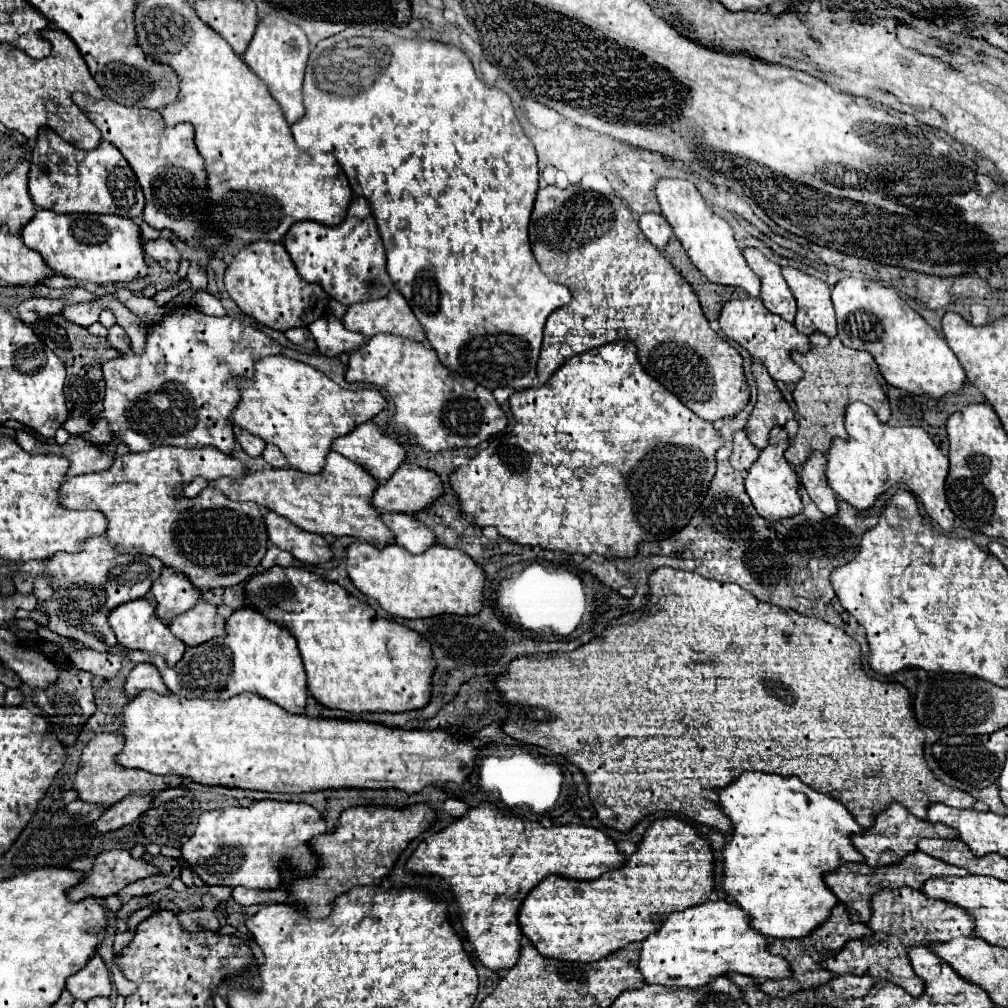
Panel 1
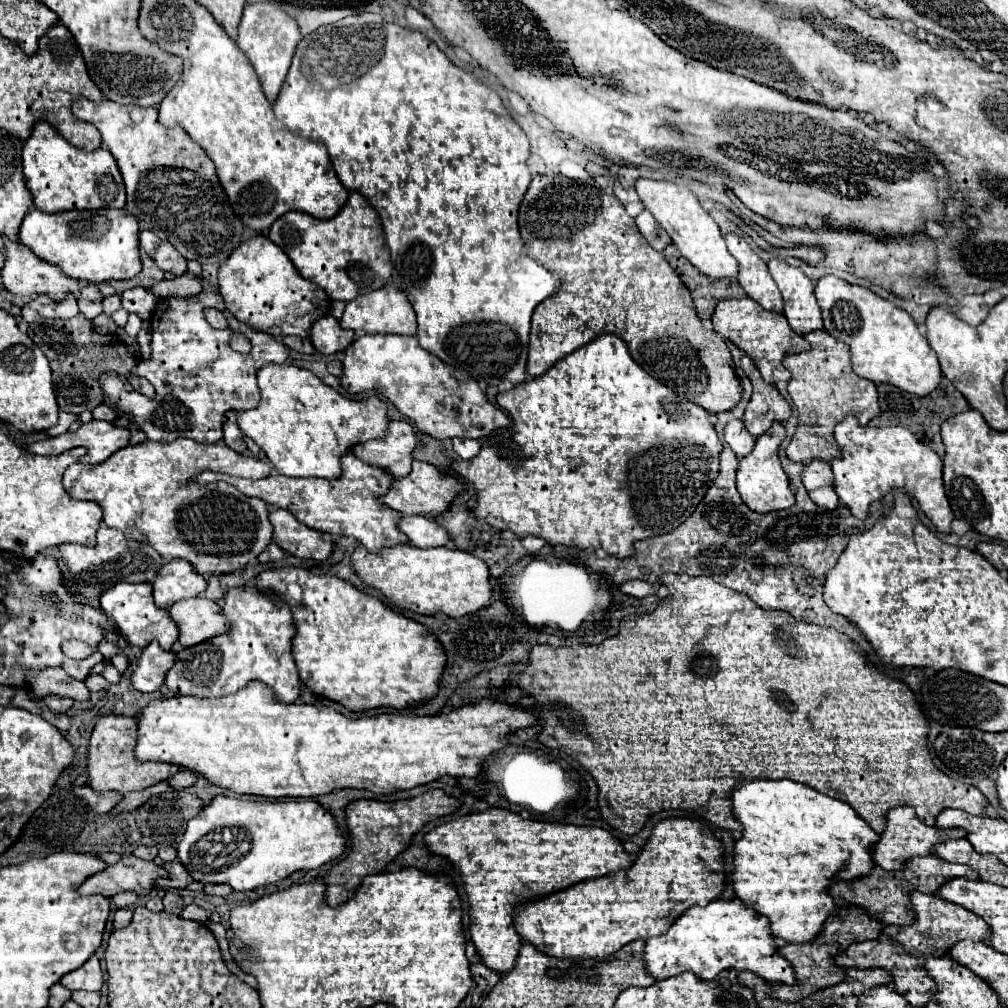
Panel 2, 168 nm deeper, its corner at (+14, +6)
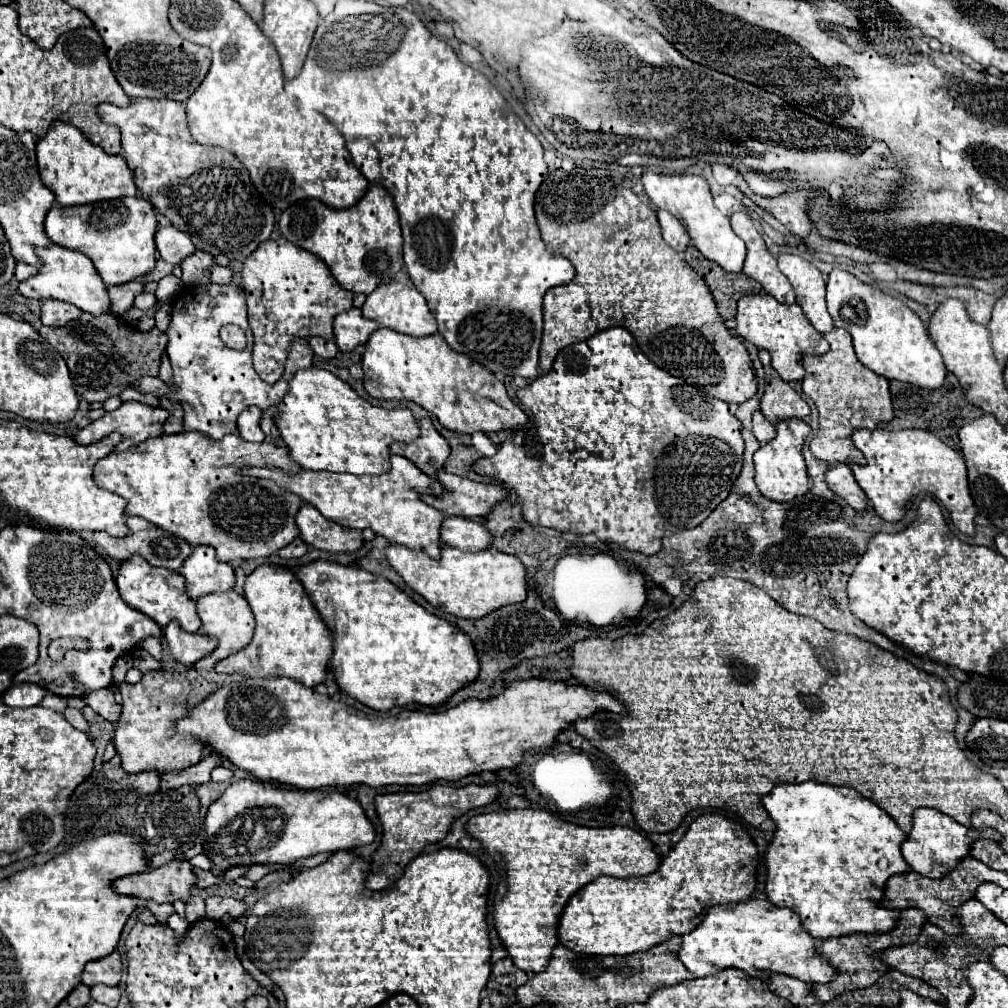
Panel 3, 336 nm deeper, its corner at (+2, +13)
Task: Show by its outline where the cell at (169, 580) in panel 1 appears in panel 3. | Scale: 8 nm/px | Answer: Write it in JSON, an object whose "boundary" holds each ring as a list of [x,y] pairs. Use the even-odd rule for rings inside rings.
{"boundary":[[[194,547],[180,573],[186,577],[186,591],[192,599],[216,591],[230,591],[236,583],[234,567],[230,563],[218,561],[212,547]]]}

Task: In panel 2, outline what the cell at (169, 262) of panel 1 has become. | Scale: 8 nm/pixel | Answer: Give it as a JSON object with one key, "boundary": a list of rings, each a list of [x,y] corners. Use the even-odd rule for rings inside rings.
{"boundary":[[[166,240],[158,244],[158,248],[152,254],[152,260],[156,262],[156,266],[160,266],[164,272],[174,272],[178,276],[182,276],[186,272],[186,258],[180,256],[176,252],[174,246],[170,246]]]}

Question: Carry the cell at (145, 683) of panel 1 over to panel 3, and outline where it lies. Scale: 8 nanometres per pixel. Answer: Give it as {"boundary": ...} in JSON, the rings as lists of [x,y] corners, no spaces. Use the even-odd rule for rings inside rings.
{"boundary":[[[170,621],[164,631],[164,641],[170,655],[184,665],[194,665],[202,657],[214,651],[218,641],[214,637],[206,637],[202,633],[186,633],[178,625],[178,621]]]}

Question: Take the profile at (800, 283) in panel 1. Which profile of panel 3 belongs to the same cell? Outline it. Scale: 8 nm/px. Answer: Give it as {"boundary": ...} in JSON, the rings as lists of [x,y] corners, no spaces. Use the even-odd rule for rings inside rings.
{"boundary":[[[784,253],[778,257],[780,271],[788,277],[796,291],[796,303],[802,307],[806,319],[812,323],[812,327],[820,333],[828,333],[834,329],[832,317],[826,309],[824,299],[824,275],[814,267],[814,263],[806,261],[800,255]]]}

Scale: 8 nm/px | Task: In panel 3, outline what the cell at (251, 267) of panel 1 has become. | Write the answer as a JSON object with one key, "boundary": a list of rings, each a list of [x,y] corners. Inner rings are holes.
{"boundary":[[[284,237],[260,245],[242,269],[242,285],[248,299],[248,319],[254,333],[254,369],[266,383],[276,383],[286,365],[288,349],[298,337],[332,339],[332,321],[338,313],[352,309],[354,293],[342,289],[326,263],[292,245]]]}

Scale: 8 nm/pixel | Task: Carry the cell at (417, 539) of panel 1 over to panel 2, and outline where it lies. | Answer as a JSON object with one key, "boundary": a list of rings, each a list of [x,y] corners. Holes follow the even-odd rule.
{"boundary":[[[402,516],[398,520],[398,530],[404,532],[410,544],[414,544],[416,548],[444,546],[450,540],[448,532],[444,532],[442,526],[426,516]]]}

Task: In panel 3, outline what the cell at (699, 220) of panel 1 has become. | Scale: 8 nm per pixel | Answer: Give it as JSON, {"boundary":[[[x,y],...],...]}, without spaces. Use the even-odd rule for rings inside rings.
{"boundary":[[[644,171],[642,173],[642,183],[644,191],[650,197],[650,201],[668,213],[672,213],[676,219],[682,219],[684,227],[688,229],[692,237],[692,245],[710,261],[718,263],[722,269],[736,273],[744,265],[744,255],[746,247],[740,241],[740,237],[732,231],[730,219],[720,213],[712,201],[710,187],[704,177],[700,175],[690,175],[690,173],[680,173],[680,175],[670,175],[670,173],[656,173],[656,171]]]}

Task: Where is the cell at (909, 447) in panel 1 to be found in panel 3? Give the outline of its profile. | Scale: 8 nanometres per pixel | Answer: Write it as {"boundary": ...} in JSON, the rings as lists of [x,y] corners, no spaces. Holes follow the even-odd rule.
{"boundary":[[[858,429],[854,433],[854,445],[864,453],[866,465],[852,465],[852,473],[874,505],[874,511],[884,521],[900,521],[906,513],[906,503],[918,495],[928,493],[940,501],[950,511],[952,523],[964,533],[974,537],[976,525],[976,505],[972,501],[968,489],[966,463],[958,451],[940,441],[934,433],[924,429],[902,429],[902,431],[886,431],[886,429]]]}

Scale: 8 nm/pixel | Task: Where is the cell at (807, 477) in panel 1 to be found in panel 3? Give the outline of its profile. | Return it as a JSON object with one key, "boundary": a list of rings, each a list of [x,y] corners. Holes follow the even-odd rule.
{"boundary":[[[832,465],[826,473],[826,481],[834,493],[842,495],[854,511],[864,511],[866,509],[866,493],[862,493],[862,487],[854,481],[854,475],[850,473],[848,465]]]}

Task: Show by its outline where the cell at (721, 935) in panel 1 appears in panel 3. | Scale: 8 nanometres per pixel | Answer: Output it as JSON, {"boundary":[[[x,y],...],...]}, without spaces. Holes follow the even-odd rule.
{"boundary":[[[750,899],[712,907],[694,931],[682,935],[678,959],[696,977],[708,977],[722,969],[740,969],[750,977],[756,977],[758,971],[772,971],[810,985],[830,983],[838,977],[838,969],[816,951],[816,945],[818,941],[804,929],[798,913],[776,907],[768,899]]]}

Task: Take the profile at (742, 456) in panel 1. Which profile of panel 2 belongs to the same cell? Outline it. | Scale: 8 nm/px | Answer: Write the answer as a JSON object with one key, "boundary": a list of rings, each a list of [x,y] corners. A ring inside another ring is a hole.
{"boundary":[[[732,420],[732,422],[726,424],[724,440],[734,450],[734,454],[738,458],[744,458],[754,448],[754,438],[746,432],[746,428],[744,428],[744,424],[740,420]]]}

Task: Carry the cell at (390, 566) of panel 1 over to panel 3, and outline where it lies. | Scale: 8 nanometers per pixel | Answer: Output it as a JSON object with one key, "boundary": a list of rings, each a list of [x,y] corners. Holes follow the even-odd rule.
{"boundary":[[[390,545],[386,549],[390,565],[404,577],[404,581],[420,593],[432,607],[464,619],[482,619],[484,615],[526,599],[526,567],[514,555],[502,551],[466,553],[444,545],[442,557],[432,559],[424,551],[414,551],[404,545]]]}

